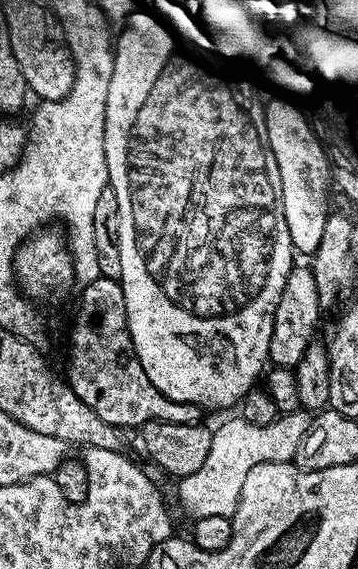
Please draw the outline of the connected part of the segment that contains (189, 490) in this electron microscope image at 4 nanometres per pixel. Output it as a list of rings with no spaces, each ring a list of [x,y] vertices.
[[[300,409],[280,414],[269,426],[253,425],[240,415],[233,415],[233,418],[216,426],[212,430],[209,454],[204,464],[196,473],[182,476],[178,482],[179,499],[186,511],[195,519],[230,518],[240,503],[242,486],[250,470],[263,463],[292,462],[313,423],[312,412]]]

